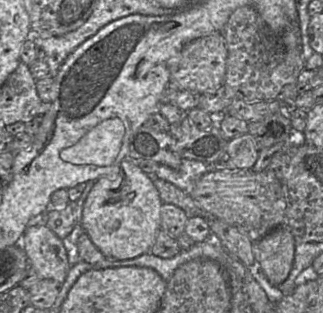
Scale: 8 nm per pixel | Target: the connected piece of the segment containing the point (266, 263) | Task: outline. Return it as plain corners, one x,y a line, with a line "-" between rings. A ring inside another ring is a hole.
286,225
253,243
255,260
273,285
280,285
287,279
294,262
295,243
293,233

